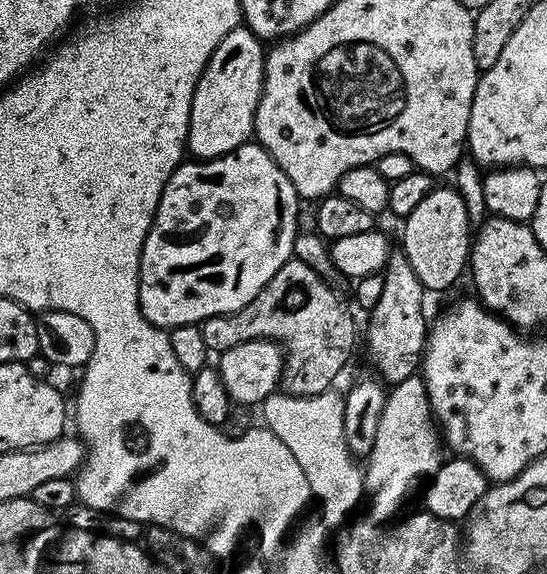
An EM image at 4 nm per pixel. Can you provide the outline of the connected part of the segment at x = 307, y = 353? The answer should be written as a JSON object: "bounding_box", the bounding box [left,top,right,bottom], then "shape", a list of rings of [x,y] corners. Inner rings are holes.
{"bounding_box":[200,259,352,396],"shape":[[[291,259],[286,261],[282,267],[278,270],[278,274],[274,274],[274,278],[270,278],[270,282],[266,282],[266,286],[262,286],[262,290],[257,294],[254,299],[249,302],[246,306],[242,306],[237,312],[227,312],[221,316],[212,316],[210,319],[203,321],[200,324],[202,330],[202,339],[206,341],[209,353],[219,354],[230,350],[230,346],[238,346],[242,342],[250,342],[251,340],[274,340],[277,344],[282,346],[284,354],[284,371],[282,373],[282,388],[287,395],[290,396],[313,396],[314,394],[322,394],[323,392],[329,391],[333,387],[332,384],[336,380],[336,375],[344,368],[344,363],[352,356],[352,320],[344,313],[342,305],[336,301],[334,293],[328,289],[328,286],[320,286],[324,288],[316,288],[318,285],[318,277],[314,270],[310,270],[310,266],[306,266],[306,262],[302,262],[298,259]]]}

